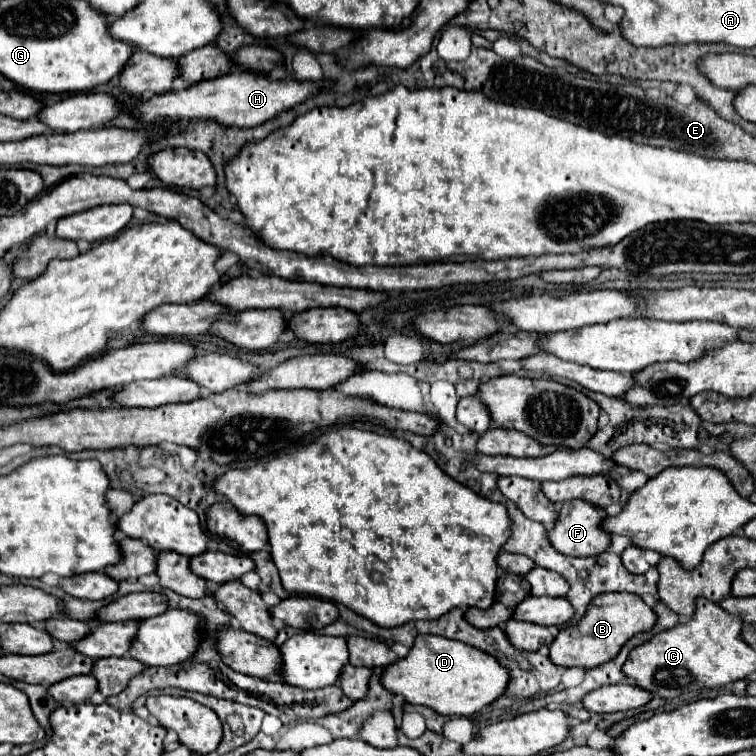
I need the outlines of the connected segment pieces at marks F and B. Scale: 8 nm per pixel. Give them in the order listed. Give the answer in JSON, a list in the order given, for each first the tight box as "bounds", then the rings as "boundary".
[{"bounds":[548,500,610,556],"boundary":[[[584,500],[566,502],[554,528],[548,530],[548,542],[564,556],[596,556],[610,544],[610,536],[598,528],[604,518],[602,508],[590,508]]]},{"bounds":[550,594,654,668],"boundary":[[[602,594],[596,596],[590,604],[586,614],[576,622],[574,626],[562,628],[556,636],[556,640],[550,644],[550,660],[564,668],[596,668],[604,662],[610,662],[624,642],[632,638],[638,632],[646,632],[654,626],[654,612],[650,612],[650,606],[644,604],[640,596],[630,594]]]}]

